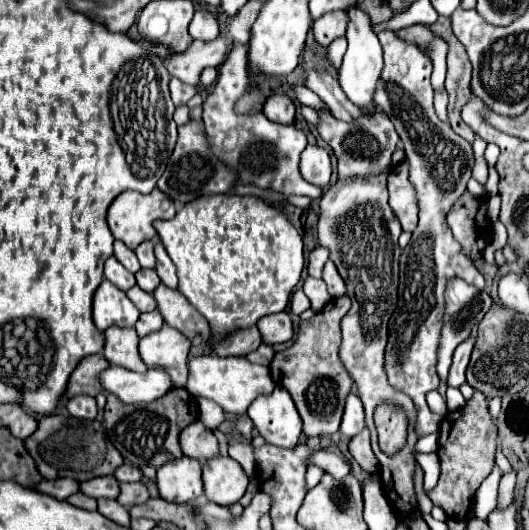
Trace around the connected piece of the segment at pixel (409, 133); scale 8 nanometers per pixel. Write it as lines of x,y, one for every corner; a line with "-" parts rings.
385,29
377,33
383,45
383,71
375,87
375,105
379,105
395,125
403,141
407,155
411,181
419,199
419,225
413,231
409,245
401,255
399,273
399,301
395,313
389,319
389,339
385,347
385,373
393,389
409,395
417,409
415,433
425,437
439,431
441,417
431,413
425,395
439,387
437,365
437,337
441,329
441,309
445,309
443,291
449,279
461,277
477,289
485,287
483,275
473,261
461,251
461,245
453,239
445,221
447,211
465,193
465,185
471,179
475,155
471,143
453,133
449,123
443,123
433,109
433,87
429,83
433,63
415,45
401,39
395,31

